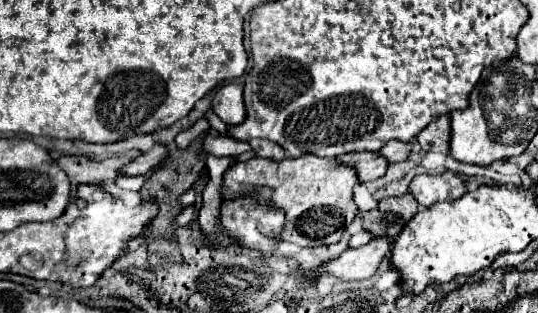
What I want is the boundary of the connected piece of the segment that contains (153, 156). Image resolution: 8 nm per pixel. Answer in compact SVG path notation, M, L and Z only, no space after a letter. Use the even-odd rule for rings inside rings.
M155 145L151 151L147 151L147 153L143 153L143 155L139 155L137 159L133 159L131 163L127 163L127 165L123 165L121 169L119 169L119 173L121 175L127 175L127 177L135 177L135 175L145 175L145 173L149 173L163 157L167 155L167 149L163 147L163 145Z

